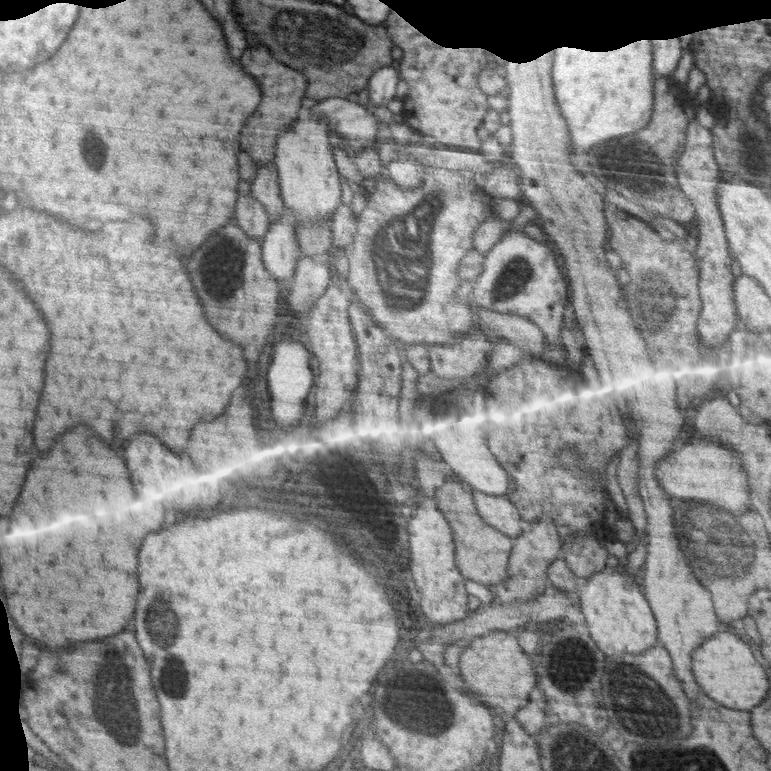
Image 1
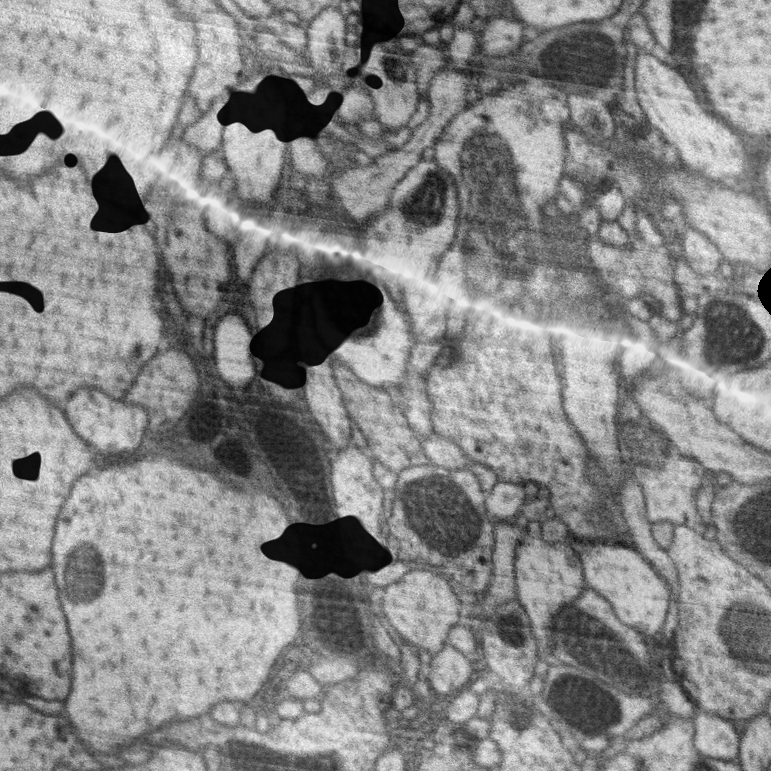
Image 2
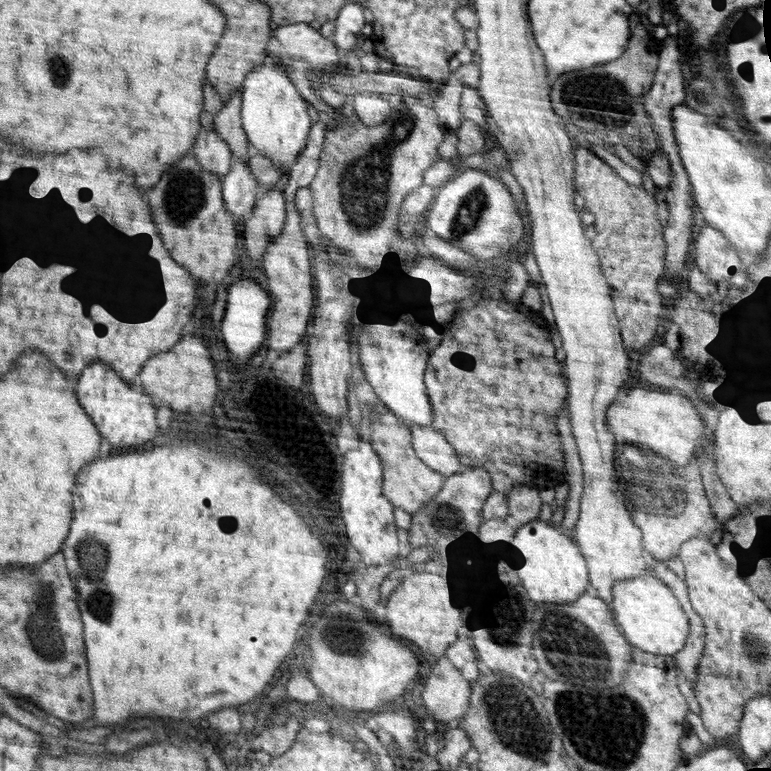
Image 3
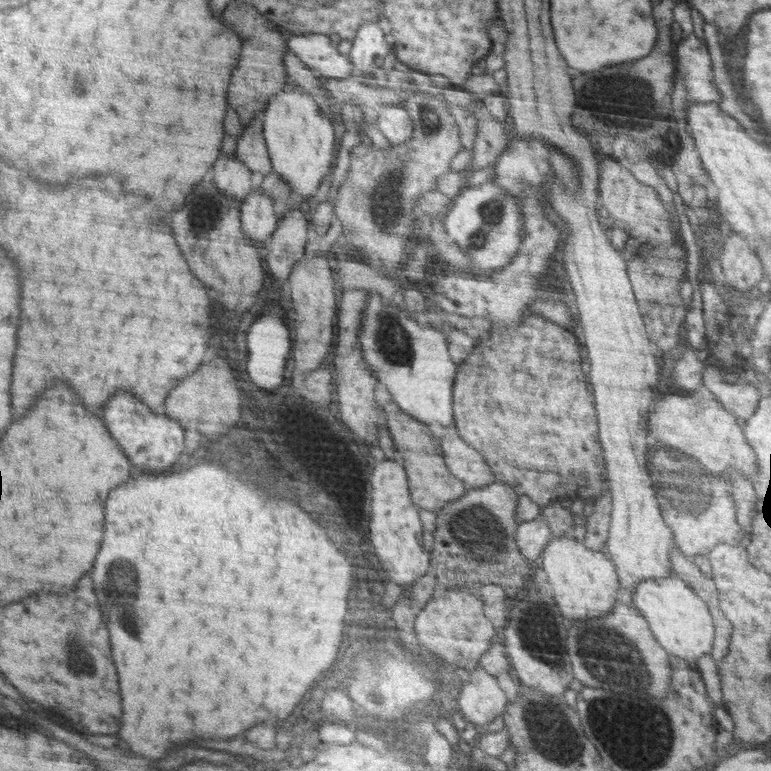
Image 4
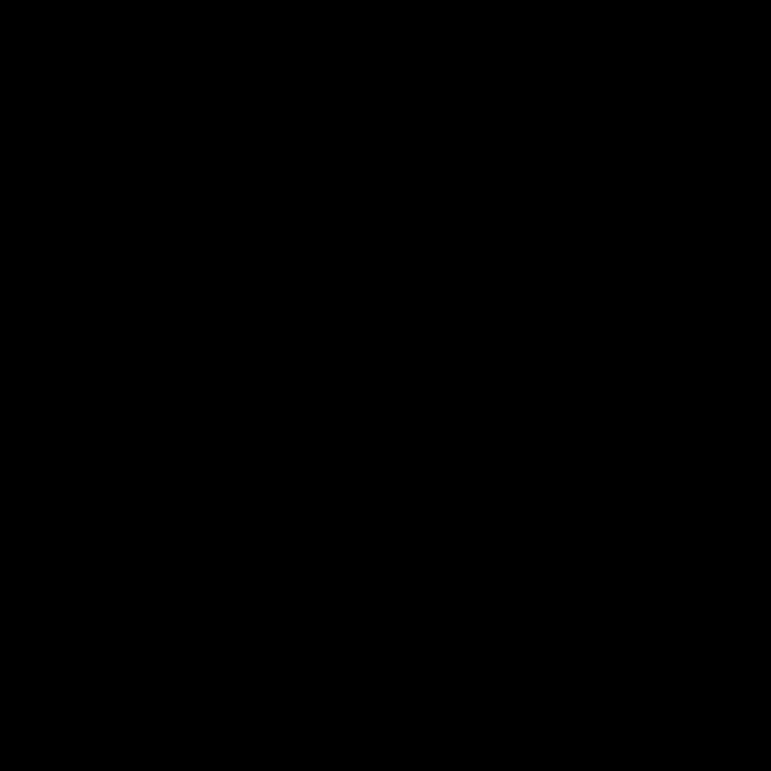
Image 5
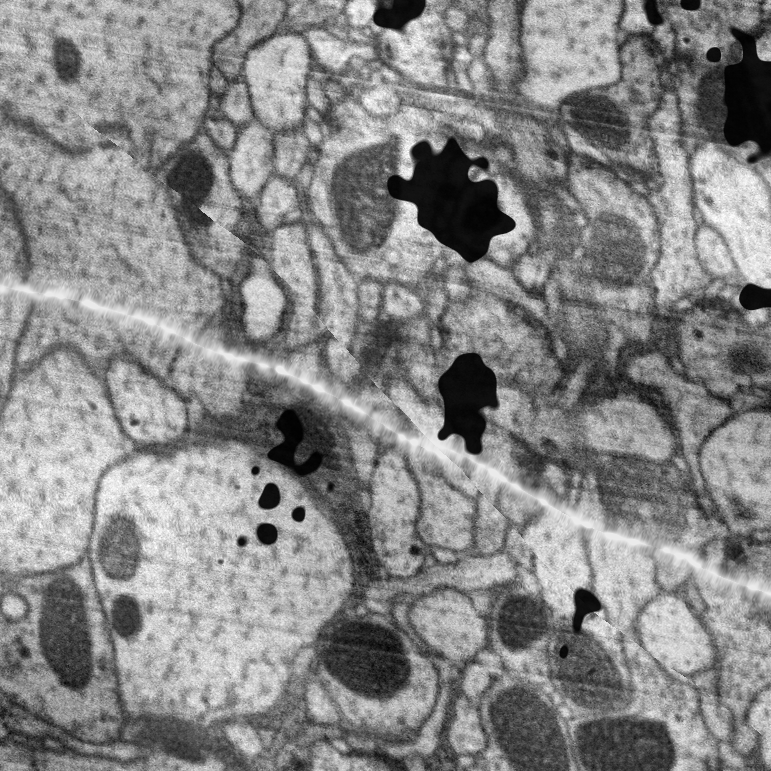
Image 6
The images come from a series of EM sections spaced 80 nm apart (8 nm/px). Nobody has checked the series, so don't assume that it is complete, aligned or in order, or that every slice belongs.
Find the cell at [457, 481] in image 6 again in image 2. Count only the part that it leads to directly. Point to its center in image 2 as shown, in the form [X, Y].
[442, 452]

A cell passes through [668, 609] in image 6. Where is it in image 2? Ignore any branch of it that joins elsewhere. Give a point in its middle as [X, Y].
[617, 571]

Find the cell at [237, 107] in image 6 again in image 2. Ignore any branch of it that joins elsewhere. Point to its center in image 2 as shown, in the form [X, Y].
[206, 134]

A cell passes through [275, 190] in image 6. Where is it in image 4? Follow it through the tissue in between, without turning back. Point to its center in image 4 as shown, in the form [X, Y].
[286, 247]

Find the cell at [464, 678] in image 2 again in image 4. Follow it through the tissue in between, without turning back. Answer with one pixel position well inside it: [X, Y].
[481, 701]

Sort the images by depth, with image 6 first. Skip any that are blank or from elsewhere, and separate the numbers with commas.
6, 1, 3, 4, 2

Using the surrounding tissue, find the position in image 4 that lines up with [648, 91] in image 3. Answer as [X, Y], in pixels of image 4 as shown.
[670, 95]

